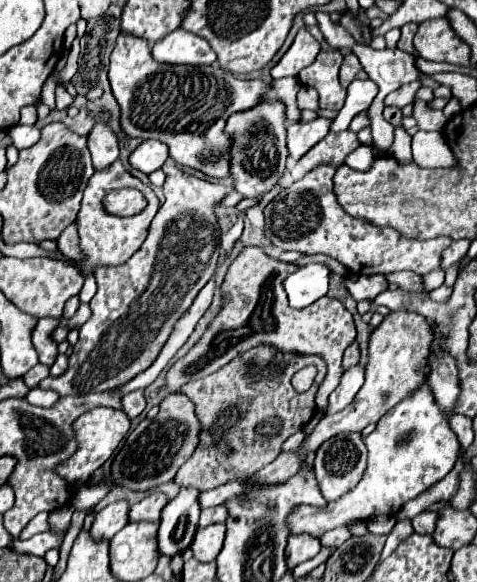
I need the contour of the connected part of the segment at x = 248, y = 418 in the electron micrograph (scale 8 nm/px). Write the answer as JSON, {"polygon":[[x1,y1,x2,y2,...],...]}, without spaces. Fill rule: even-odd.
{"polygon":[[264,344,236,356,232,362,228,362,214,374,184,384,180,392,184,392,196,404,196,414,202,422,202,432,200,432,200,446,196,448,192,458,178,470,174,482,178,482,180,486,194,486,198,490,214,490,220,484,226,484,228,480,252,476,254,472,258,472,258,468,270,464,282,452,284,440,294,432,302,430,312,420,316,412,314,394,322,384,324,376,326,376,326,362,320,356,298,356,292,352,278,352,278,348],[308,364,314,364,318,368,318,374,314,378,312,388,304,394,298,394,292,388,290,378,292,374,298,372,298,368,304,368]]}

